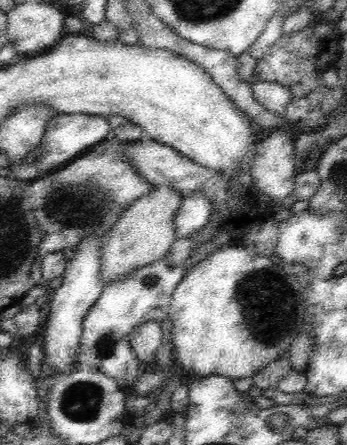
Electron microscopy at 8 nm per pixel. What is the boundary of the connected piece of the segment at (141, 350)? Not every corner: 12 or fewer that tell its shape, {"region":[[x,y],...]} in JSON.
{"region":[[150,320],[129,335],[138,360],[149,361],[162,345],[162,322]]}

